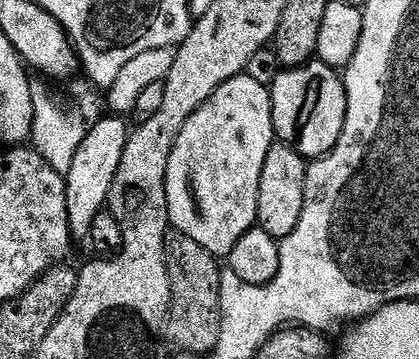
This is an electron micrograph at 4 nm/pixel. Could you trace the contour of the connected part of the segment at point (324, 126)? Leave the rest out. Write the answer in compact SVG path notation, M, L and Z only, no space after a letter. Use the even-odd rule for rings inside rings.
M313 61L298 67L281 70L270 86L272 92L272 130L279 142L315 161L328 155L338 145L342 129L346 125L348 94L341 72L325 63Z

